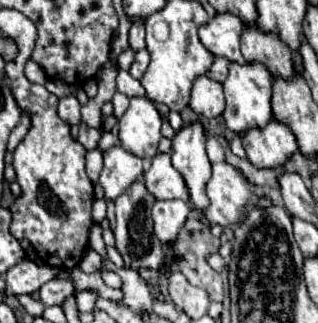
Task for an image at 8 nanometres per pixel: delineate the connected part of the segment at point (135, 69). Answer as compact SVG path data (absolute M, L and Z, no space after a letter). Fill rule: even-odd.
M138 50L136 52L136 60L134 60L134 64L132 64L132 68L130 68L130 74L134 76L134 78L142 78L142 74L146 72L146 68L148 68L148 62L150 62L150 54L148 54L148 50Z

